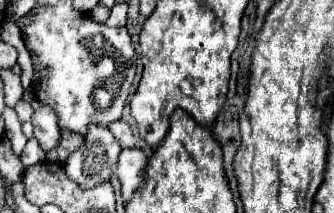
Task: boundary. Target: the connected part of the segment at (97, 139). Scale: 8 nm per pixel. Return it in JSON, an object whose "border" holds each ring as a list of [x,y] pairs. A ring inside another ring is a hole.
{"border":[[[89,128],[83,146],[65,162],[65,174],[83,190],[91,190],[111,178],[121,148],[107,128]]]}

